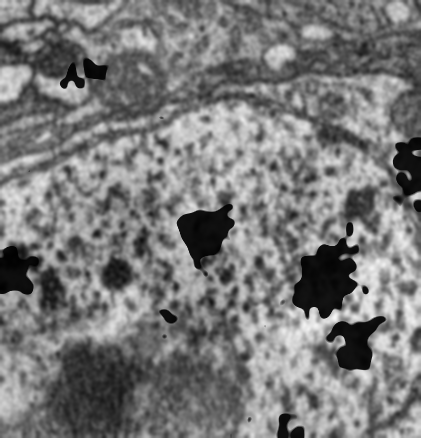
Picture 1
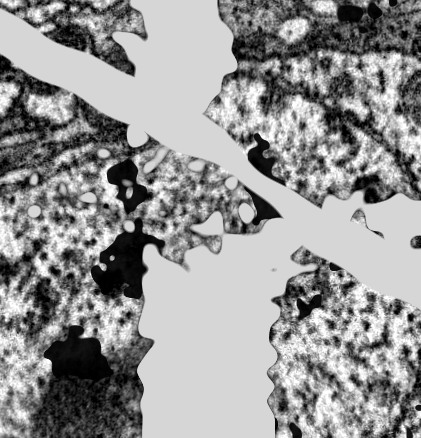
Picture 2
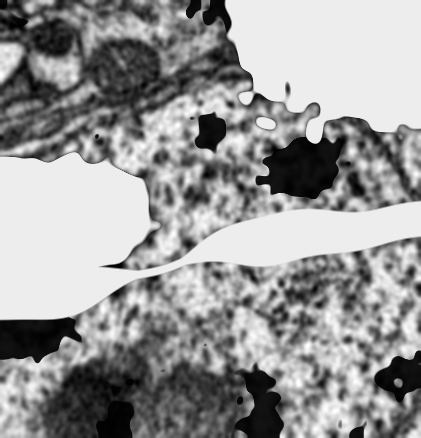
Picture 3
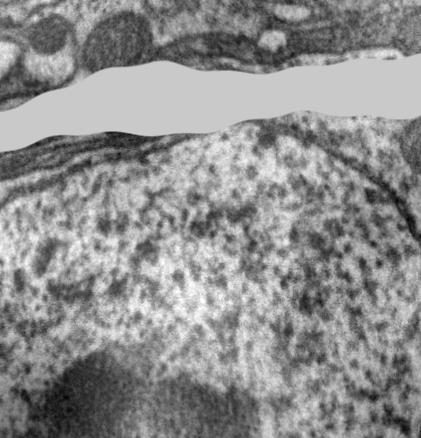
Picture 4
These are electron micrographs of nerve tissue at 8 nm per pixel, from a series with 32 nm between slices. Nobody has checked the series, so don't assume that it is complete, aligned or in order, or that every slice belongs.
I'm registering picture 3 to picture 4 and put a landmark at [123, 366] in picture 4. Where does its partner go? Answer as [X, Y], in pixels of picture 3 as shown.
[122, 370]

